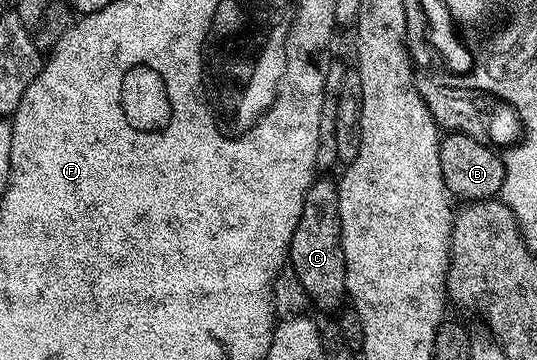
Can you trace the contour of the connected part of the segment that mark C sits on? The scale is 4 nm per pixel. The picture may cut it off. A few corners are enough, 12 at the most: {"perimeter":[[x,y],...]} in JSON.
{"perimeter":[[312,180],[288,263],[313,308],[345,302],[338,189]]}

